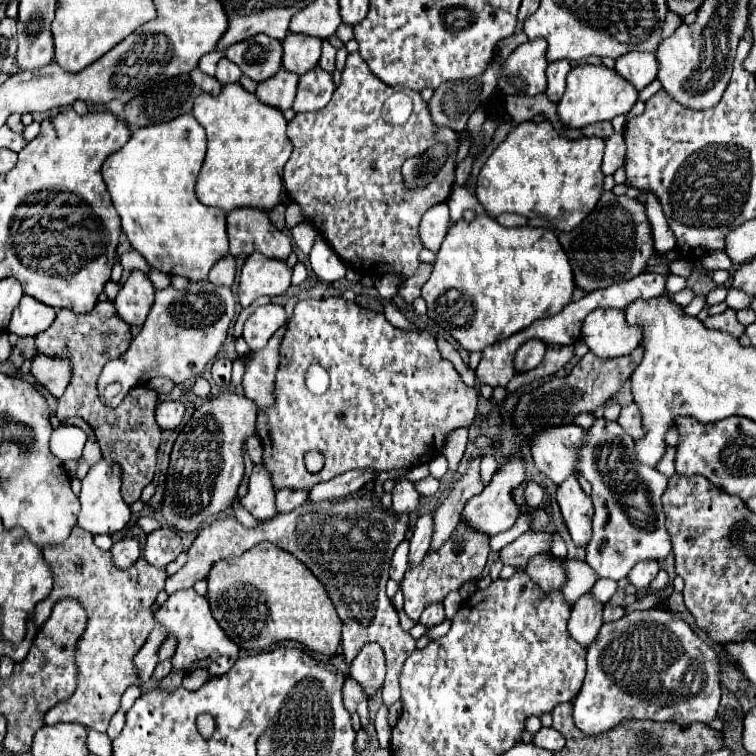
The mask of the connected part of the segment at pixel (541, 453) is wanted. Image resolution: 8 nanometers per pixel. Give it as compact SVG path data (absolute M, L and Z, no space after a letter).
M560 425L542 429L530 439L536 467L556 485L564 481L564 477L570 477L570 473L576 473L572 461L576 461L576 445L580 445L580 437L584 437L582 427Z

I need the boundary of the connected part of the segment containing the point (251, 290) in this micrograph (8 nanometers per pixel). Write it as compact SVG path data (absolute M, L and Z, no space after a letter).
M252 253L240 275L240 285L238 285L238 297L240 305L248 307L252 305L258 297L276 297L286 293L290 287L290 277L292 277L292 267L286 265L286 261L280 259L270 259L262 253Z

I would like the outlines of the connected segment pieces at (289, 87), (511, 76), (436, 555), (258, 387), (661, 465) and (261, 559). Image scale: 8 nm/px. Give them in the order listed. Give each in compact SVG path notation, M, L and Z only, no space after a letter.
M282 69L280 73L276 73L276 77L258 83L254 93L264 105L286 111L292 107L292 101L296 97L296 85L298 85L298 75L286 73L286 69Z
M542 37L518 45L504 61L498 91L504 95L538 95L546 91L546 41Z
M456 525L452 531L452 537L442 543L440 549L428 553L420 565L408 567L402 579L402 593L404 593L404 611L410 619L418 621L424 607L432 601L442 601L450 591L460 589L466 581L472 581L480 577L488 553L490 553L490 537L486 533L480 533L476 529L470 529L468 525Z
M284 327L278 329L278 333L272 335L268 345L252 355L252 359L246 361L246 373L242 379L244 395L256 403L258 409L268 409L276 403L274 397L274 375L278 369L278 349L280 341L284 337Z
M670 447L670 449L666 451L666 455L664 455L664 459L658 461L656 469L658 469L660 473L664 473L666 477L672 477L672 475L674 475L674 457L676 457L676 449Z
M258 543L240 557L212 565L208 575L208 601L224 633L244 651L262 651L280 641L300 641L314 653L334 655L340 645L342 623L314 573L288 551Z

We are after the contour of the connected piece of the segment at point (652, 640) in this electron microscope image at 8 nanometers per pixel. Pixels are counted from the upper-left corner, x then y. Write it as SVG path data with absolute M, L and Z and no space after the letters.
M630 611L618 621L604 623L588 647L586 661L586 679L574 701L574 723L586 735L606 733L624 719L680 721L680 725L700 721L708 725L716 717L720 703L720 657L706 639L700 639L688 623L672 611Z

